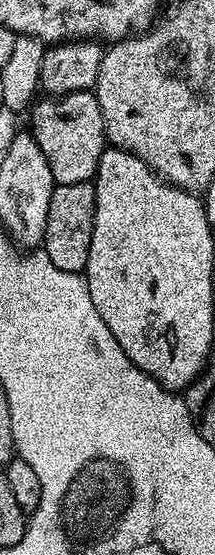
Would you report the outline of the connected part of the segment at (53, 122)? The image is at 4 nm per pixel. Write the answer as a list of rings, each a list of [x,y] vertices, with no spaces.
[[[87,89],[73,91],[70,95],[40,99],[32,107],[32,112],[34,111],[32,134],[40,145],[40,153],[44,153],[48,161],[48,169],[52,169],[55,184],[91,182],[98,171],[100,157],[108,147],[104,117],[100,113],[98,98],[94,96],[93,90]]]

